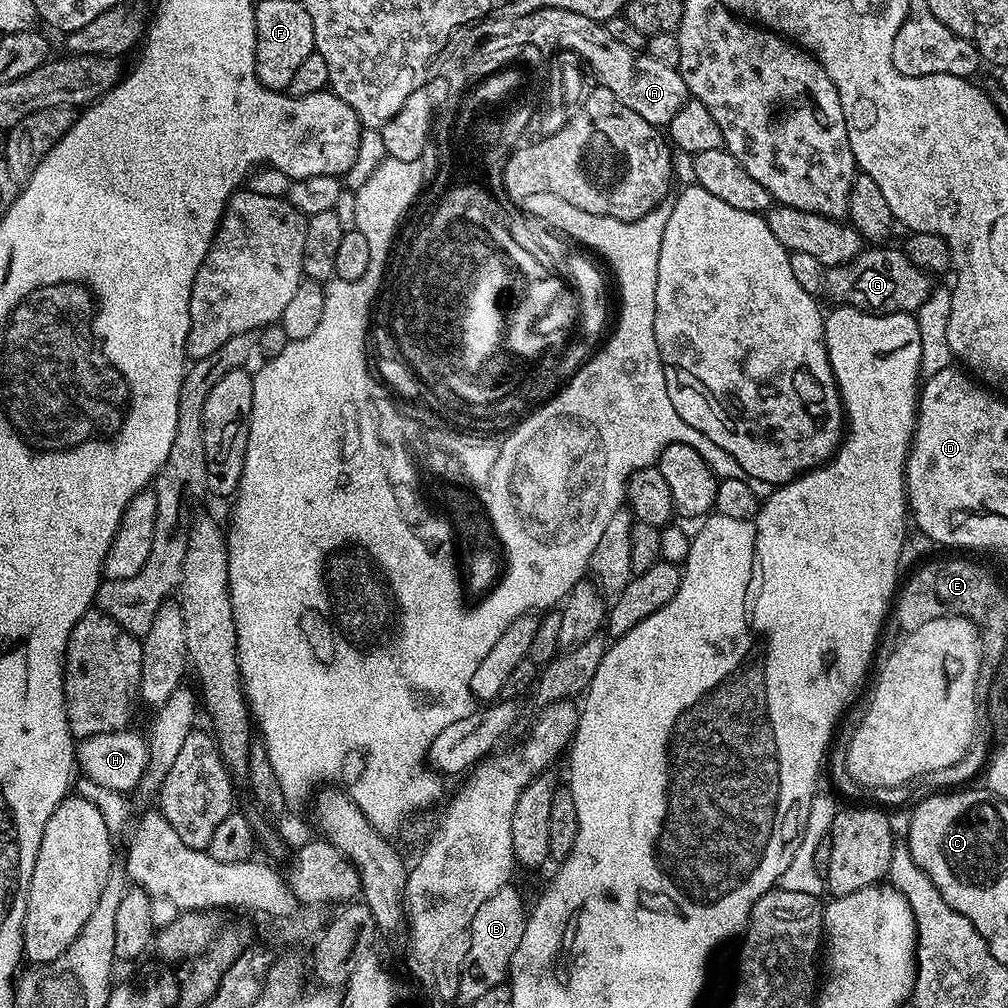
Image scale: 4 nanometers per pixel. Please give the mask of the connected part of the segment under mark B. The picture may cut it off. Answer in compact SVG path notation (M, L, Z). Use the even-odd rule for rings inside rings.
M505 886L498 890L498 894L490 894L482 906L478 906L478 914L474 914L470 932L470 950L467 951L465 961L461 964L458 978L457 1001L467 1006L482 998L489 990L509 979L512 970L514 950L518 950L518 942L522 942L522 930L526 919L526 904L520 897L520 892L513 886Z

